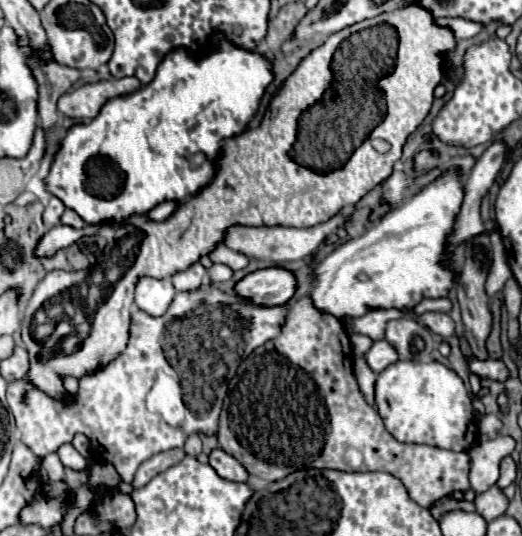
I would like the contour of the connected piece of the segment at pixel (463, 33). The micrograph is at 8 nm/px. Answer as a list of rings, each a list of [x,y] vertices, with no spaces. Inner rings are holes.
[[[436,18],[434,24],[450,28],[450,30],[454,32],[454,38],[456,38],[456,40],[472,38],[472,36],[476,36],[476,34],[482,30],[480,24],[476,24],[476,22],[468,22],[468,20],[464,20],[464,18]]]

